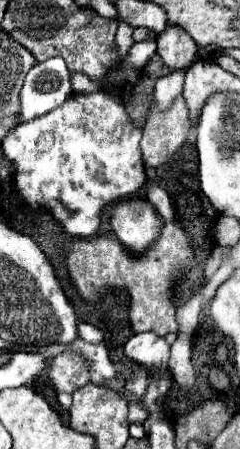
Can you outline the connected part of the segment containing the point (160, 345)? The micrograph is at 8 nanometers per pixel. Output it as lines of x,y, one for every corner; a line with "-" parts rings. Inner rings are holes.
141,332
129,338
125,344
125,356
147,368
157,368
167,364
169,348
171,346
163,336
157,336
155,332

